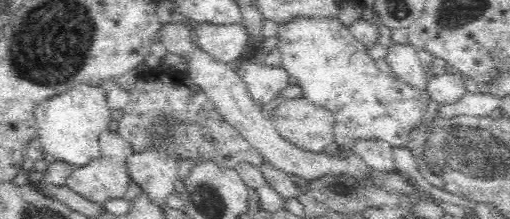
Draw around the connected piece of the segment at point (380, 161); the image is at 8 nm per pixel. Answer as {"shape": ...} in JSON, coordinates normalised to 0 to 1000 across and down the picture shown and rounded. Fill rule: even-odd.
{"shape":[[[696,635],[684,671],[741,781],[773,781],[776,763],[773,662],[753,635]]]}

